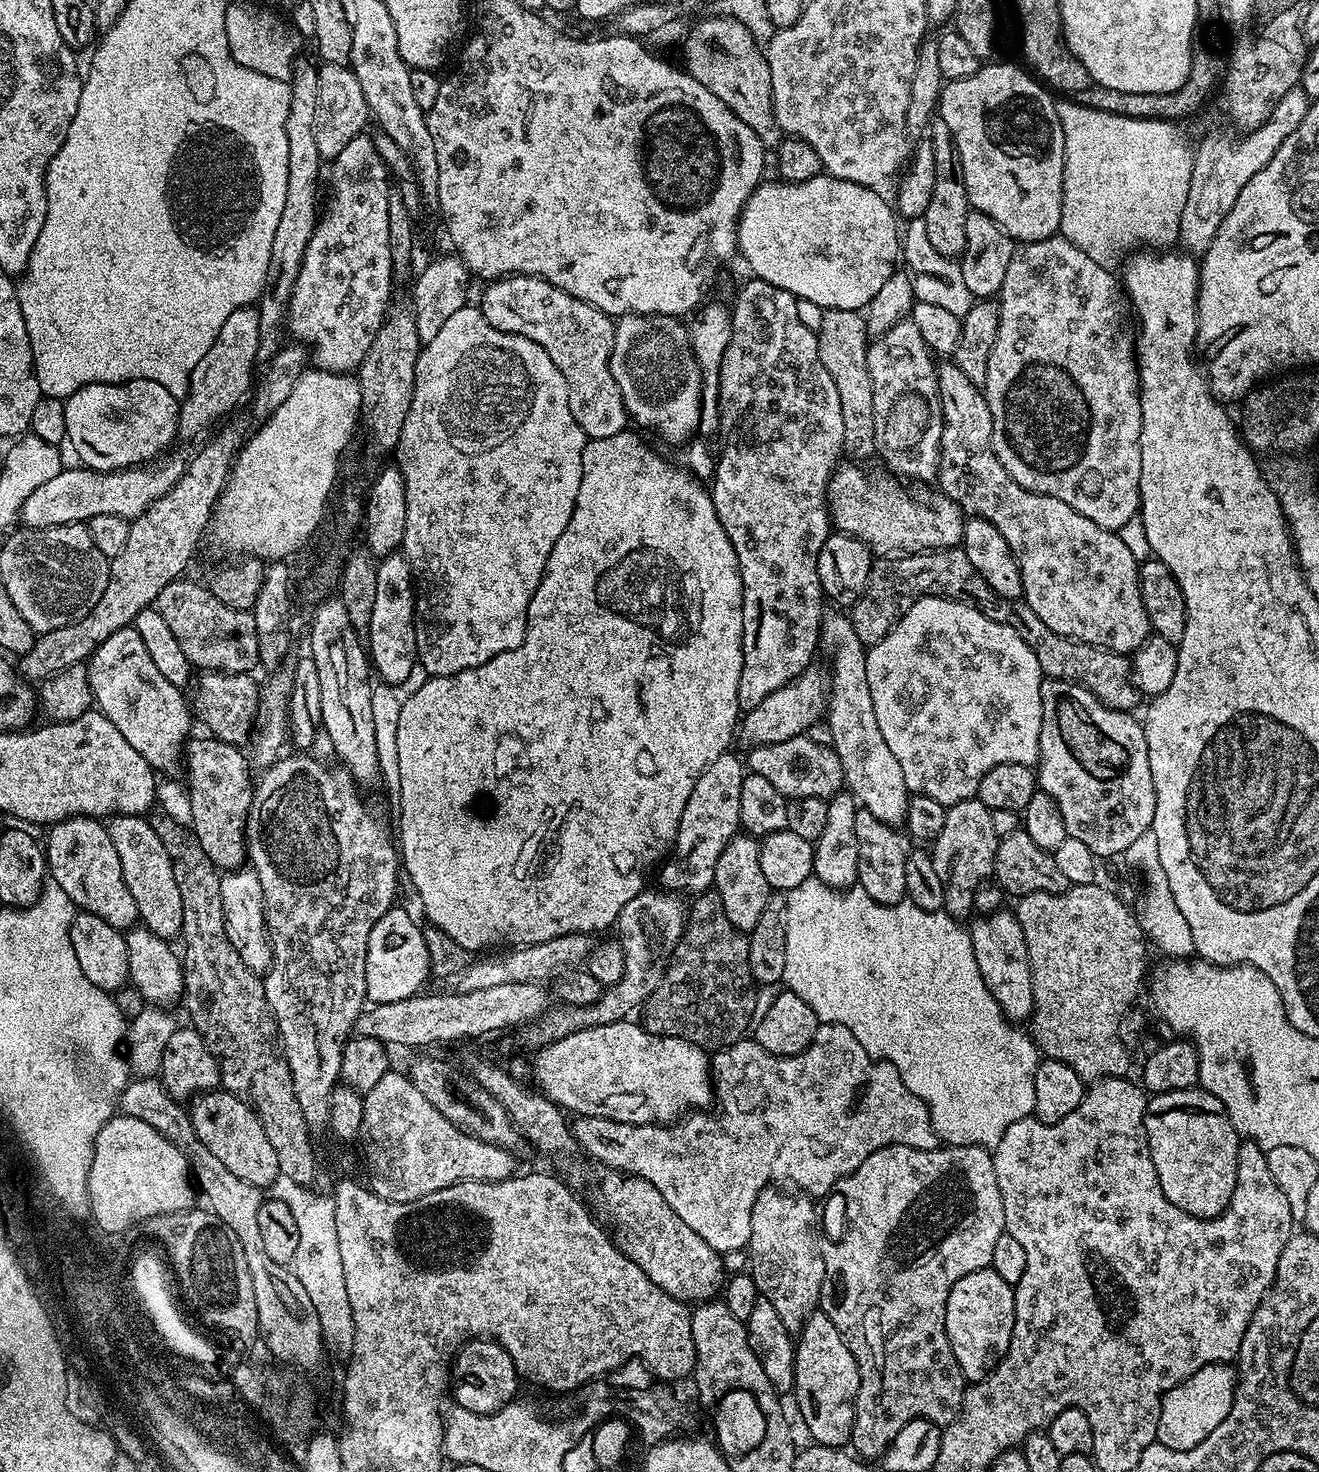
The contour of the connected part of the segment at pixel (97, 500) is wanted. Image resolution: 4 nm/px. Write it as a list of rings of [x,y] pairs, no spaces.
[[[172,456],[156,469],[150,468],[152,466],[135,466],[123,471],[95,472],[83,466],[61,467],[58,478],[42,482],[42,486],[38,486],[38,490],[26,498],[20,511],[20,520],[25,528],[51,528],[54,524],[87,522],[111,510],[118,518],[131,522],[180,481],[185,463],[185,457]]]

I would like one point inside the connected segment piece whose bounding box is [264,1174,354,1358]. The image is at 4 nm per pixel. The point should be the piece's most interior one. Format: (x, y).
(317, 1264)

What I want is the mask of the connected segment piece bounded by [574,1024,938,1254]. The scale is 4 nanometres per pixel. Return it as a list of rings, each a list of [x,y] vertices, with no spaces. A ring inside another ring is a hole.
[[[821,1024],[814,1034],[809,1048],[793,1056],[775,1056],[767,1052],[762,1045],[757,1044],[755,1039],[745,1038],[736,1044],[731,1044],[728,1048],[713,1051],[710,1056],[710,1067],[714,1085],[714,1100],[718,1108],[720,1104],[720,1113],[717,1116],[708,1116],[712,1114],[704,1110],[696,1110],[671,1126],[623,1124],[601,1116],[582,1116],[575,1121],[577,1124],[574,1124],[574,1135],[577,1145],[583,1151],[585,1148],[596,1159],[597,1165],[613,1168],[616,1172],[637,1176],[650,1182],[650,1186],[654,1186],[658,1190],[658,1194],[662,1194],[662,1198],[666,1198],[670,1210],[674,1210],[674,1214],[678,1214],[678,1218],[682,1218],[682,1222],[686,1222],[686,1226],[690,1226],[690,1230],[694,1230],[694,1234],[698,1234],[698,1238],[702,1238],[702,1242],[706,1242],[706,1246],[710,1246],[715,1252],[727,1254],[727,1252],[736,1252],[739,1248],[741,1250],[747,1249],[752,1229],[750,1214],[754,1210],[754,1202],[763,1188],[769,1187],[773,1182],[780,1182],[776,1180],[789,1180],[793,1184],[789,1184],[793,1189],[799,1190],[805,1196],[819,1198],[819,1196],[826,1195],[831,1188],[833,1191],[842,1178],[846,1178],[851,1172],[858,1170],[858,1166],[862,1166],[862,1162],[866,1162],[866,1158],[870,1158],[870,1154],[874,1154],[874,1150],[882,1150],[891,1144],[914,1146],[915,1148],[937,1147],[936,1131],[932,1129],[928,1107],[917,1096],[910,1094],[910,1090],[902,1082],[898,1070],[892,1064],[889,1064],[887,1060],[873,1058],[862,1046],[862,1042],[858,1042],[858,1038],[854,1038],[854,1034],[850,1034],[850,1030],[846,1030],[846,1026],[841,1024]]]

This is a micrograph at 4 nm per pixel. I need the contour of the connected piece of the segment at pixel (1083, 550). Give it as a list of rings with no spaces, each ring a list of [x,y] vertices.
[[[941,363],[936,374],[944,419],[938,475],[938,483],[944,491],[941,493],[969,517],[977,516],[986,518],[986,522],[994,522],[994,527],[1002,533],[1002,538],[1006,538],[1006,546],[1010,546],[1022,570],[1024,603],[1034,610],[1034,614],[1038,614],[1038,618],[1042,618],[1042,622],[1046,622],[1046,626],[1050,626],[1050,630],[1054,630],[1054,634],[1081,640],[1083,644],[1109,648],[1112,652],[1135,653],[1148,641],[1152,627],[1146,606],[1142,606],[1140,564],[1131,546],[1123,540],[1123,535],[1090,522],[1090,518],[1078,514],[1066,506],[1066,502],[1058,502],[1058,498],[1043,496],[1018,486],[1018,482],[1006,474],[1002,462],[998,462],[996,452],[992,449],[990,406],[983,391],[966,378],[956,363]]]

